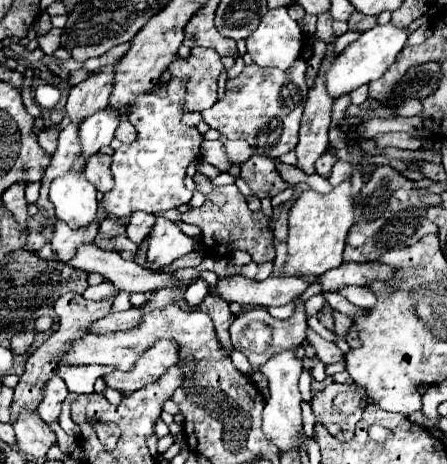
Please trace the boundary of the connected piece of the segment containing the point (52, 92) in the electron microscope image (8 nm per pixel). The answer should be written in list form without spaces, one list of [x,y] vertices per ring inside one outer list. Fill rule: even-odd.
[[[44,84],[35,89],[35,101],[42,109],[51,110],[59,102],[61,92],[56,86]],[[49,85],[49,86],[48,86]]]

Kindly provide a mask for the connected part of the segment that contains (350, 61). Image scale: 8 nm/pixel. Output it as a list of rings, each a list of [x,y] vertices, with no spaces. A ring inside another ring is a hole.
[[[391,22],[385,24],[385,26],[375,26],[367,32],[363,32],[355,42],[351,42],[343,52],[341,56],[337,56],[337,60],[333,62],[333,66],[327,70],[325,74],[325,84],[327,84],[327,90],[333,98],[339,98],[347,92],[353,92],[357,86],[363,86],[363,84],[369,84],[373,80],[377,80],[379,76],[385,74],[385,70],[395,64],[399,52],[403,50],[405,42],[409,38],[409,28],[405,26],[393,26]]]

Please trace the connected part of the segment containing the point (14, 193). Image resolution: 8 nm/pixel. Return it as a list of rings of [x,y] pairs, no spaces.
[[[17,182],[13,186],[9,186],[3,196],[3,206],[7,210],[13,212],[15,220],[19,222],[21,228],[25,228],[25,222],[27,222],[27,200],[25,200],[25,184],[23,182]]]

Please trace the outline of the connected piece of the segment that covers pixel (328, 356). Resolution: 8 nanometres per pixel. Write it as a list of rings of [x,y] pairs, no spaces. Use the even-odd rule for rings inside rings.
[[[307,330],[307,342],[315,348],[317,352],[317,358],[325,364],[331,364],[331,362],[339,362],[343,360],[343,352],[329,340],[323,340],[315,330]]]

